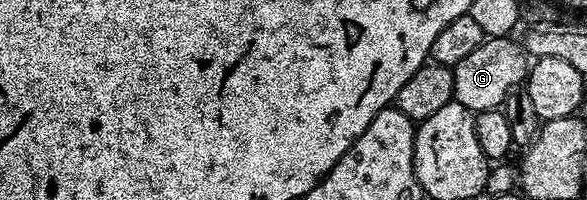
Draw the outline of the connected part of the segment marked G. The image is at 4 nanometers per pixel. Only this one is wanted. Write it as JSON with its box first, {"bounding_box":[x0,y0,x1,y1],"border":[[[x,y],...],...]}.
{"bounding_box":[453,36,528,114],"border":[[[510,36],[488,37],[483,40],[481,47],[477,47],[477,51],[472,51],[468,57],[461,59],[461,63],[453,66],[453,99],[461,103],[461,107],[473,114],[500,108],[507,94],[526,82],[528,54],[511,40]]]}

